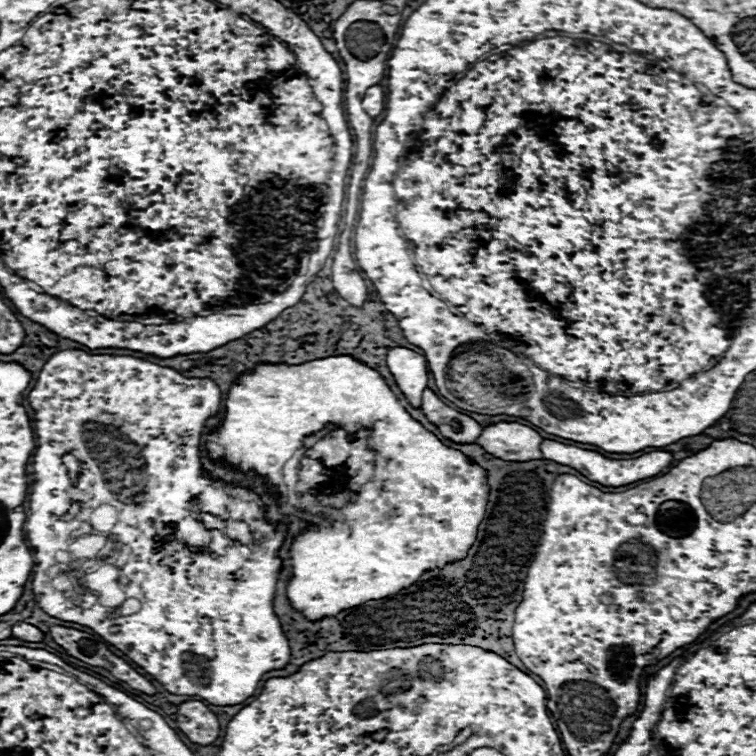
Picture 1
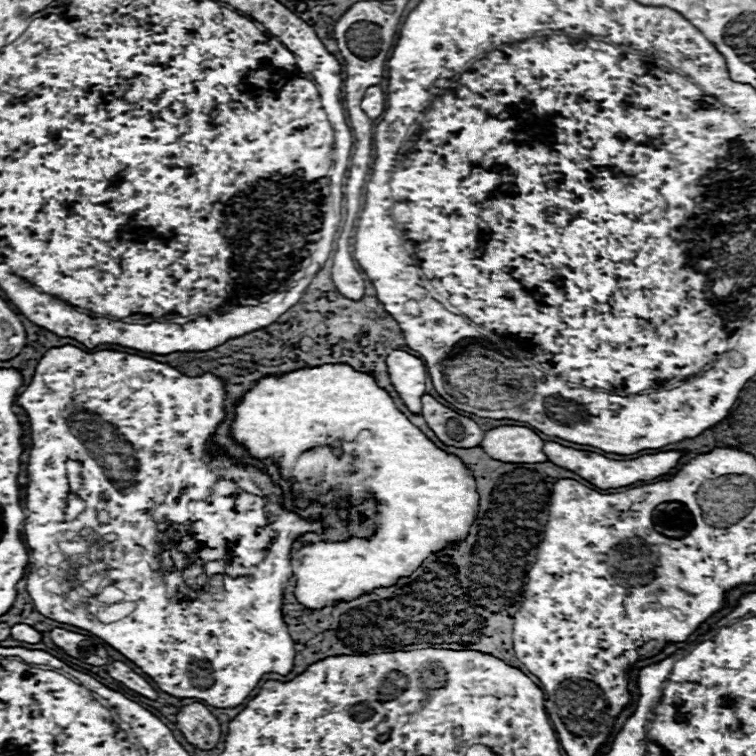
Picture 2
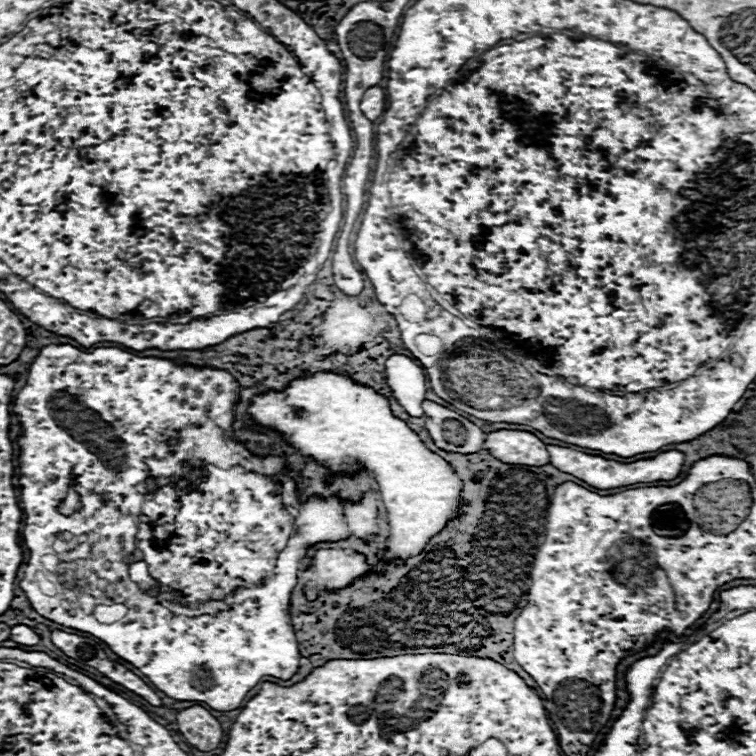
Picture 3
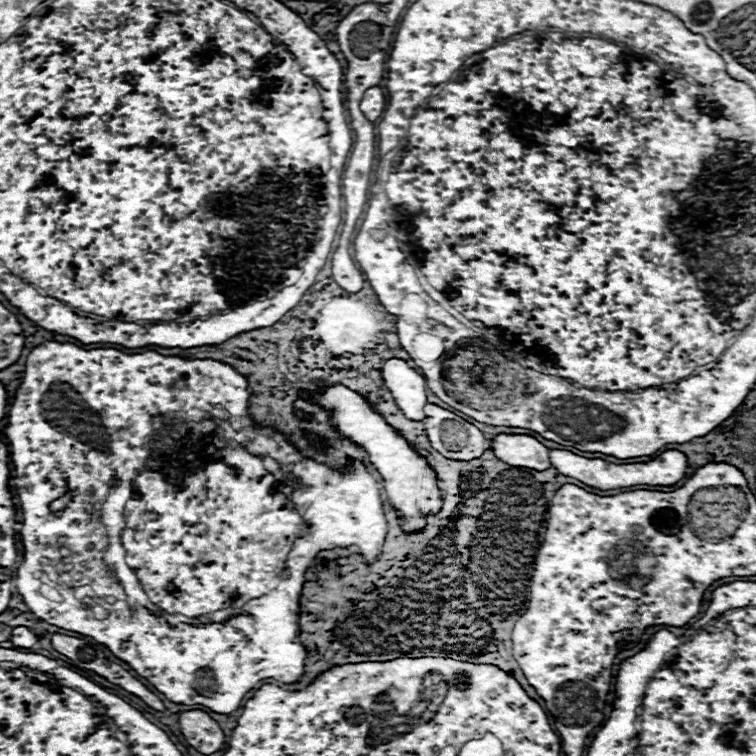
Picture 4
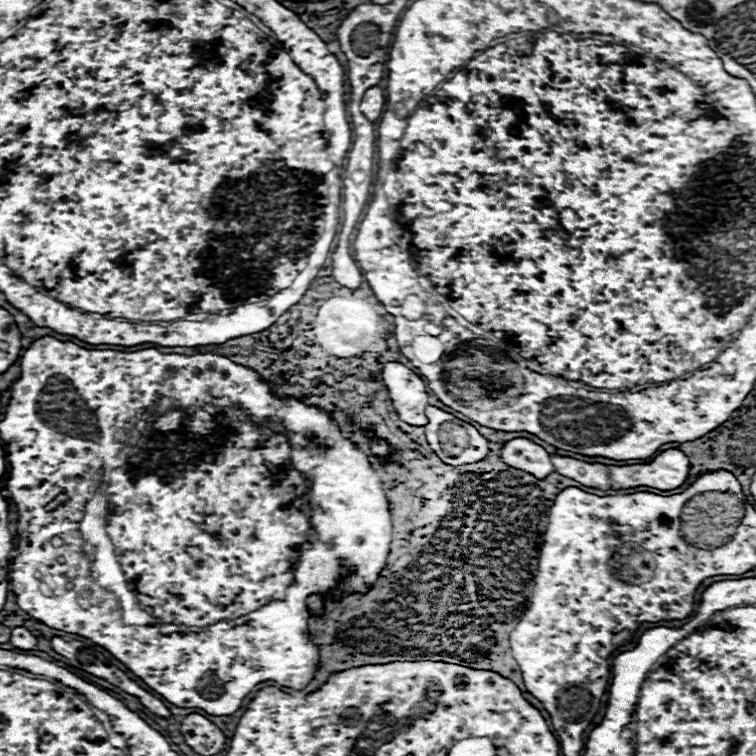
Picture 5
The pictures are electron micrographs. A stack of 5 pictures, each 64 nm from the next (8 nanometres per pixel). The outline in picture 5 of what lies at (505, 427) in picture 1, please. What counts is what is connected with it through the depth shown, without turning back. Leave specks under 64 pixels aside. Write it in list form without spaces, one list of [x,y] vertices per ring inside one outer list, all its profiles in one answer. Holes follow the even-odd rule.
[[[514,438],[514,440],[506,442],[502,446],[500,456],[508,466],[534,474],[536,478],[546,478],[548,474],[554,472],[550,454],[542,446],[526,440],[526,438]]]

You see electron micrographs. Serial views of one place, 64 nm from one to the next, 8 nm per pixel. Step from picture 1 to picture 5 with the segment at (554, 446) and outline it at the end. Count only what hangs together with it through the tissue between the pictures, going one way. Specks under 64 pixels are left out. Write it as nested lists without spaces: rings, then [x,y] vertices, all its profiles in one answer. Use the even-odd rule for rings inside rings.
[[[678,448],[660,452],[650,464],[604,466],[604,464],[588,464],[588,462],[566,458],[566,456],[552,456],[552,464],[558,474],[572,478],[588,488],[598,488],[598,490],[626,490],[626,488],[636,488],[636,486],[650,486],[650,488],[658,488],[658,490],[676,490],[690,476],[690,460]]]

